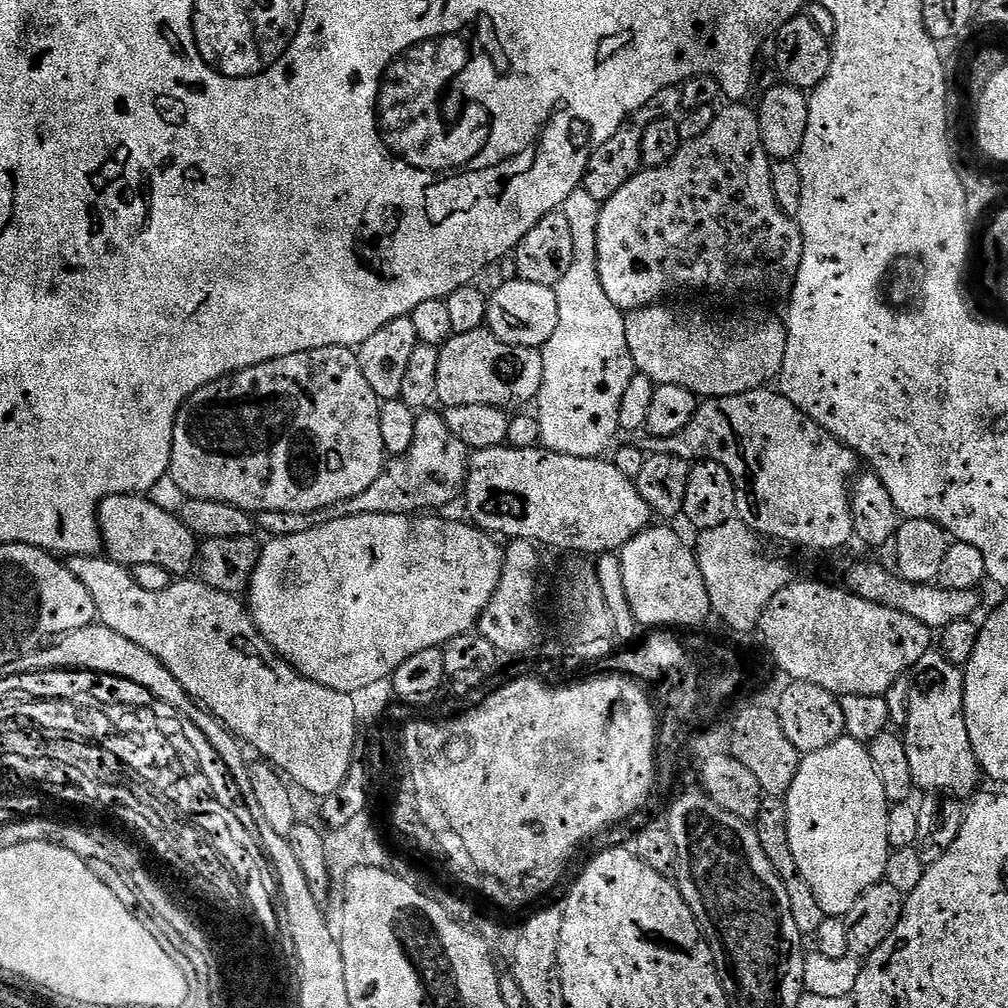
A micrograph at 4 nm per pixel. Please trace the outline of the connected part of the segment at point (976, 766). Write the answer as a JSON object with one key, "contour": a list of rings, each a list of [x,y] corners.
{"contour":[[[939,658],[920,676],[920,685],[916,693],[908,700],[908,729],[902,732],[906,745],[906,758],[910,758],[910,771],[916,779],[917,789],[929,788],[932,792],[949,792],[949,797],[968,796],[982,781],[980,763],[976,761],[974,750],[970,746],[968,723],[964,713],[965,673],[946,658]]]}

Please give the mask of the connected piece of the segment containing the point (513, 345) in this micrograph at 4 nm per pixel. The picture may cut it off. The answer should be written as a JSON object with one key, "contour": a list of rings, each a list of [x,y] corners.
{"contour":[[[512,278],[509,284],[502,285],[493,294],[492,300],[490,296],[487,305],[487,327],[497,339],[513,350],[518,348],[543,349],[555,334],[556,327],[560,325],[558,298],[555,291],[546,284],[531,284],[519,278]]]}

